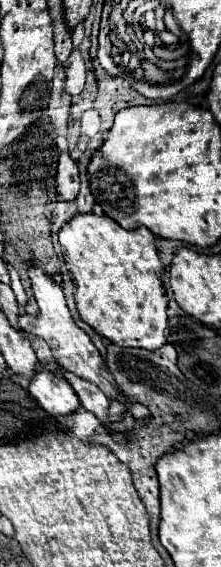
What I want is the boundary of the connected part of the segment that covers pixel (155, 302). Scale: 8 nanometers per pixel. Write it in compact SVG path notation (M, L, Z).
M79 213L61 227L57 237L75 285L81 319L121 347L159 349L165 343L169 299L161 285L163 263L153 243L155 235L145 227L125 231L107 215Z

